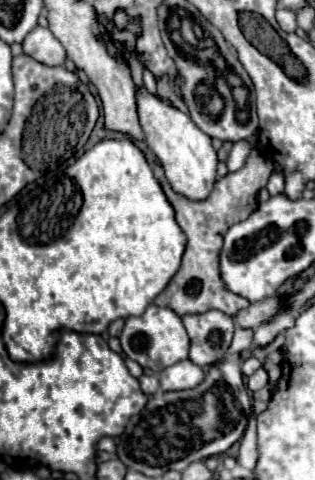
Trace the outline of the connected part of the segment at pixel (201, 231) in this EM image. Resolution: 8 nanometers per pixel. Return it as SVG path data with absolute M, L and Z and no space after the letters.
M254 149L248 159L246 165L240 171L228 173L226 177L218 179L210 197L206 197L204 201L190 201L188 197L182 197L180 193L176 193L166 175L164 169L160 165L154 165L154 175L158 179L158 183L162 185L166 197L170 199L170 203L176 209L176 221L182 227L182 231L188 237L188 245L182 257L182 267L180 271L172 277L172 281L168 283L168 287L162 293L162 299L166 299L166 307L170 307L176 315L188 315L188 313L204 313L210 309L218 309L226 315L234 315L236 311L244 309L246 305L250 305L250 301L246 301L244 297L230 293L220 277L220 249L222 249L222 239L226 235L226 231L234 225L244 221L256 207L258 207L258 191L262 187L266 187L270 175L272 175L274 163L270 159L266 159L258 149Z

